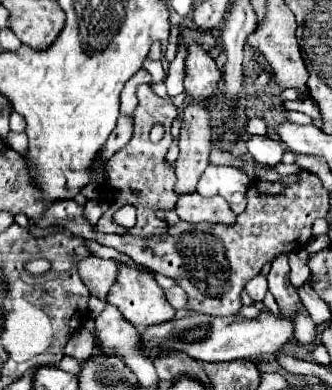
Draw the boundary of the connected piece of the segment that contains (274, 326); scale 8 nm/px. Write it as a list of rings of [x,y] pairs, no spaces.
[[[262,308],[258,318],[252,320],[240,316],[214,318],[202,312],[178,312],[174,320],[146,328],[142,332],[142,342],[150,356],[154,356],[158,350],[178,350],[206,362],[230,362],[238,358],[276,354],[286,342],[290,342],[292,336],[294,316],[286,316],[284,312],[272,314],[268,308]]]

